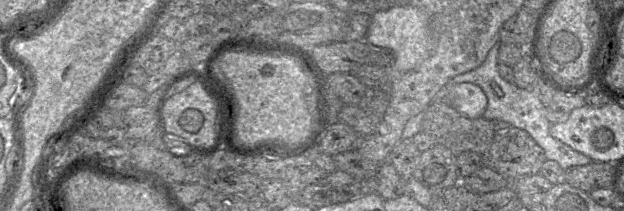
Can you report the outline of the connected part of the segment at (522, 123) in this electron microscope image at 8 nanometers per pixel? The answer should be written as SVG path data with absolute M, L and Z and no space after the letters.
M497 43L490 49L486 59L480 66L452 78L451 84L473 83L478 85L487 97L487 106L482 115L483 118L490 121L501 120L509 123L512 127L526 131L543 149L546 159L557 162L564 170L574 166L589 164L592 161L589 157L551 136L551 123L546 118L546 107L533 90L519 88L513 82L508 82L499 75L499 46L500 43Z

